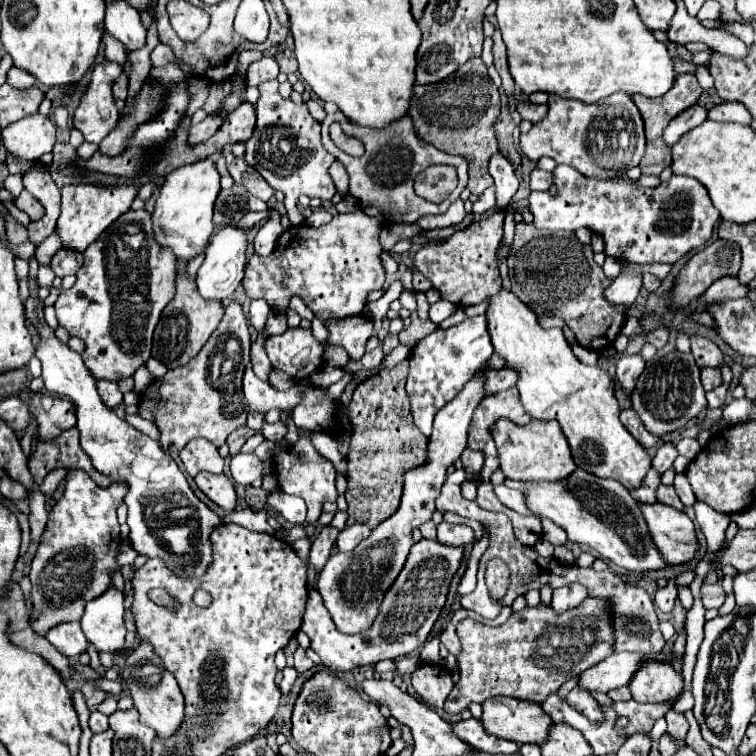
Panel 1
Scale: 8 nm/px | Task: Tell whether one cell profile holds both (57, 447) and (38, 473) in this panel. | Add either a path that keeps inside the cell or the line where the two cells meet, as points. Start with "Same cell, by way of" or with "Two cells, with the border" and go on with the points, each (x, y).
Same cell, by way of (44, 459)

